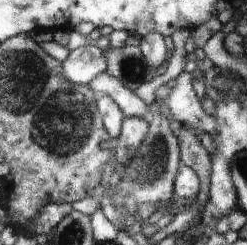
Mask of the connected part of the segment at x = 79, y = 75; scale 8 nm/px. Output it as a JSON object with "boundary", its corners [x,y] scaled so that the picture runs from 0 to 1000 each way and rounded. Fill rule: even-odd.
{"boundary":[[[364,184],[324,188],[320,196],[283,208],[279,229],[263,249],[251,249],[251,306],[275,327],[304,335],[308,343],[356,347],[389,314],[401,314],[429,290],[429,241],[417,208],[405,196]]]}

